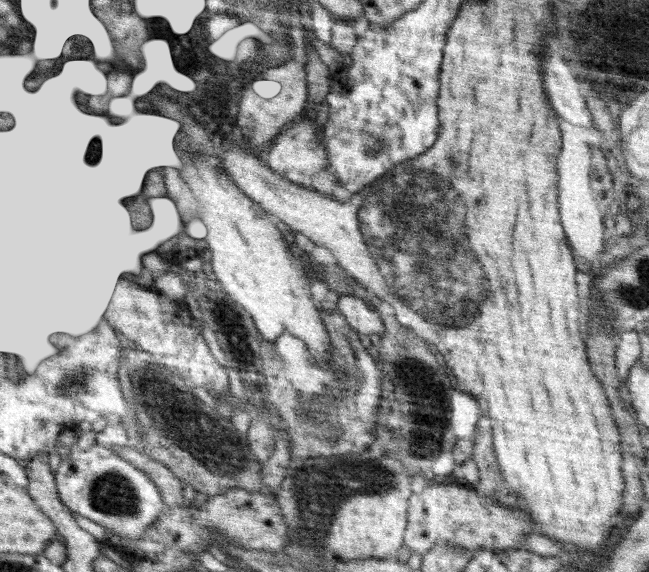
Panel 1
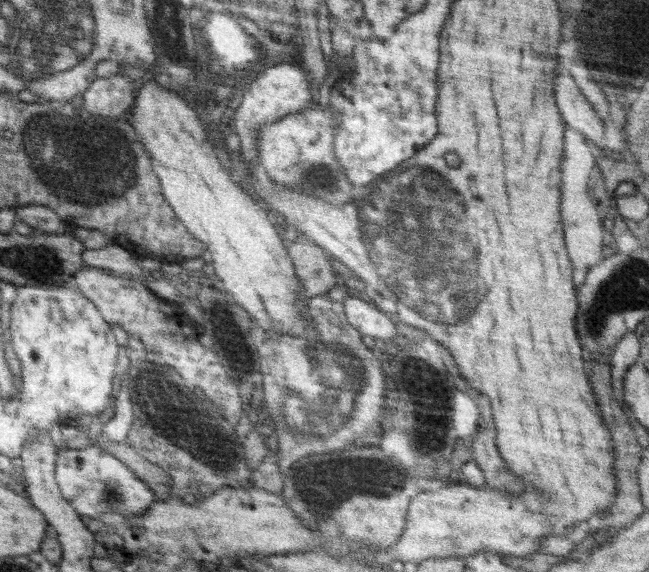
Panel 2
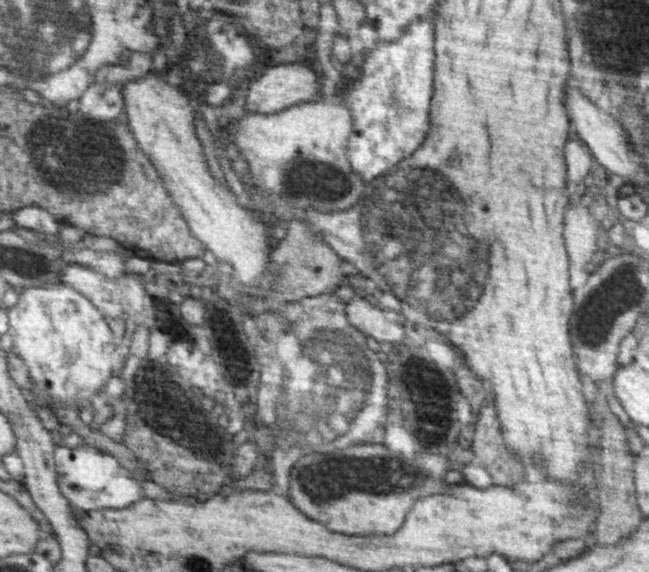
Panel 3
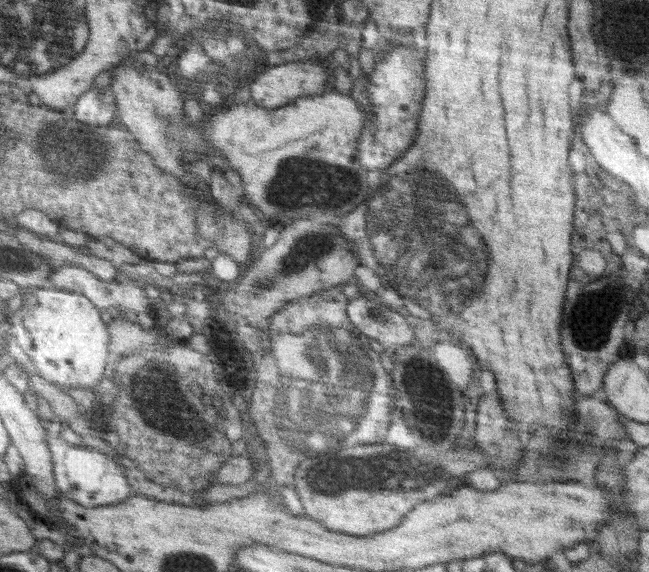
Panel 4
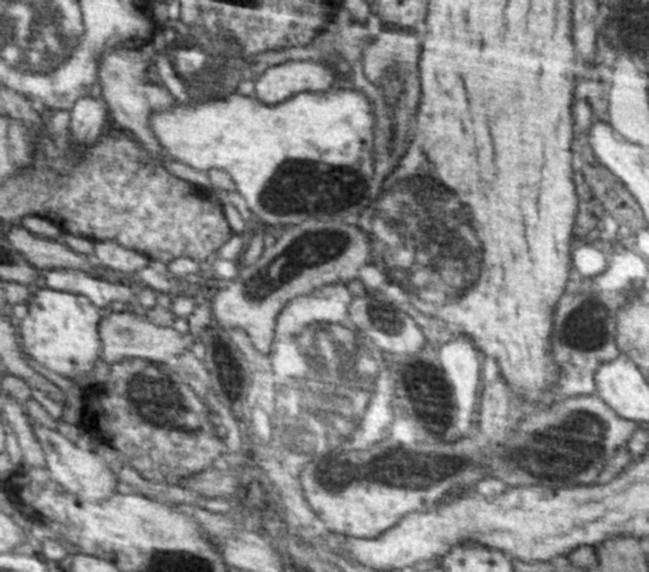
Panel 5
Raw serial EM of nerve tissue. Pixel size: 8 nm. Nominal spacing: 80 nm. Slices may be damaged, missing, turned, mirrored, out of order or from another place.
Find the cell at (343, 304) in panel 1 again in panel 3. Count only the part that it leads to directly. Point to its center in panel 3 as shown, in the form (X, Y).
(381, 324)

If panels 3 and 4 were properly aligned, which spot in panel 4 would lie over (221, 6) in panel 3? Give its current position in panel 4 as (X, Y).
(221, 6)

